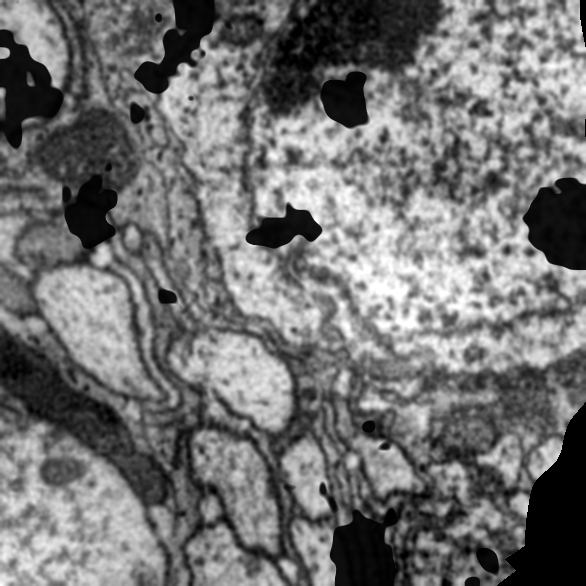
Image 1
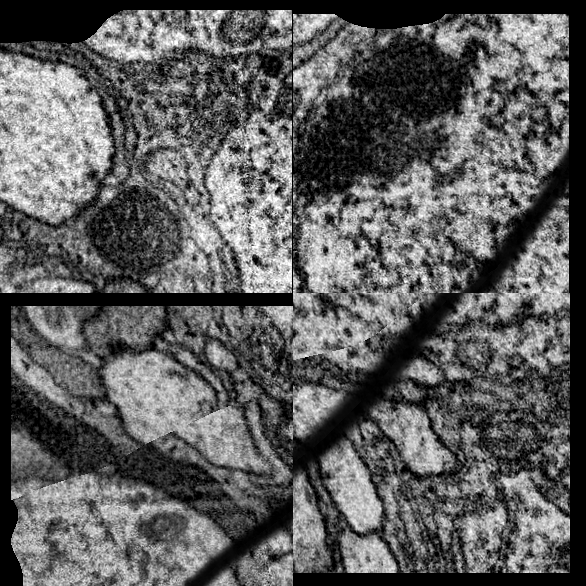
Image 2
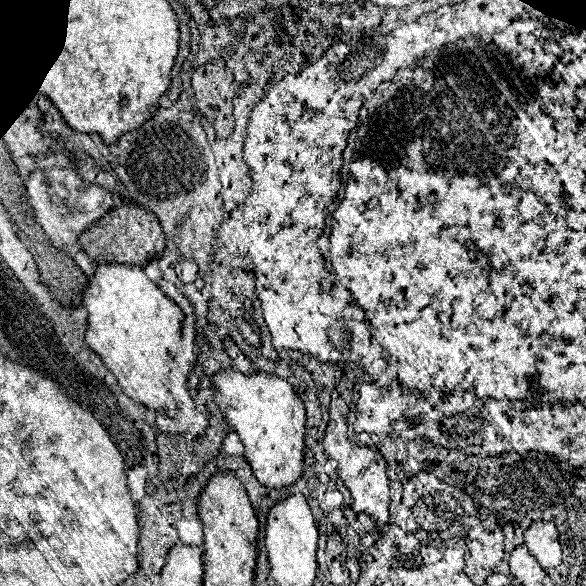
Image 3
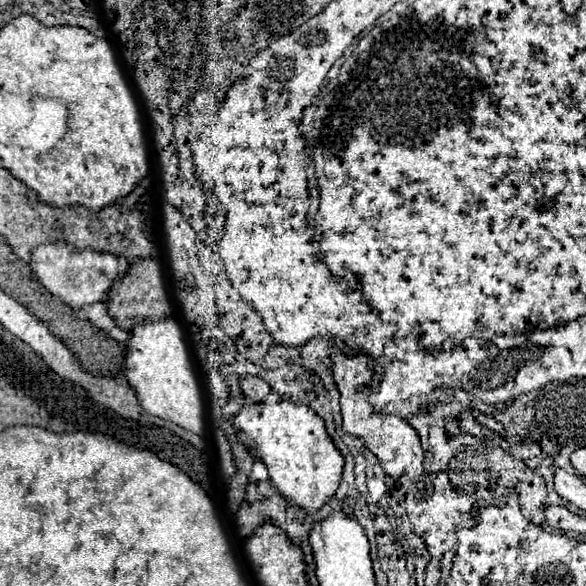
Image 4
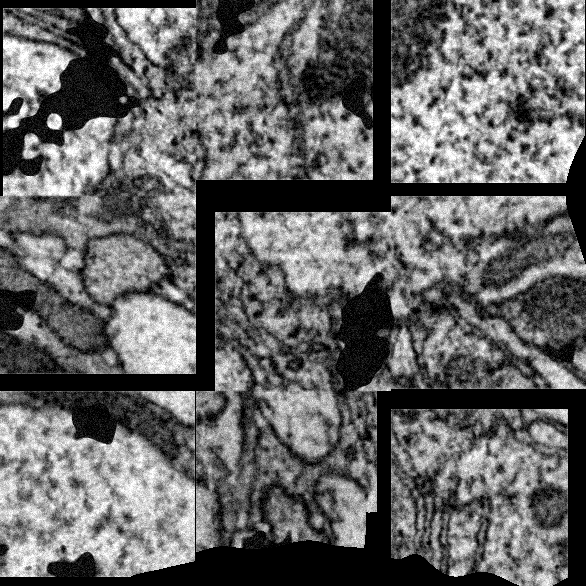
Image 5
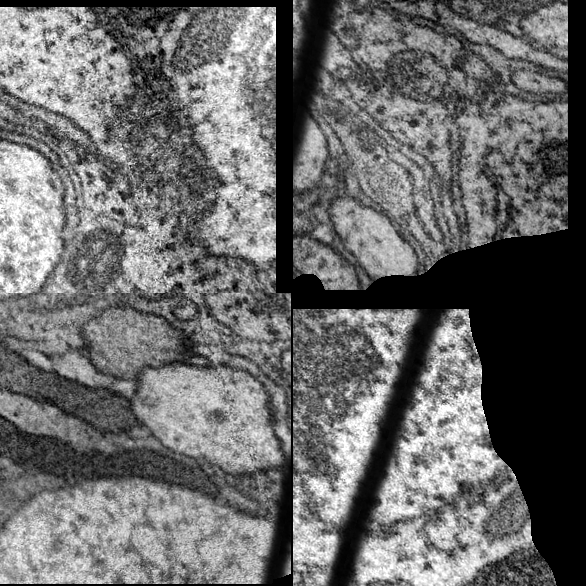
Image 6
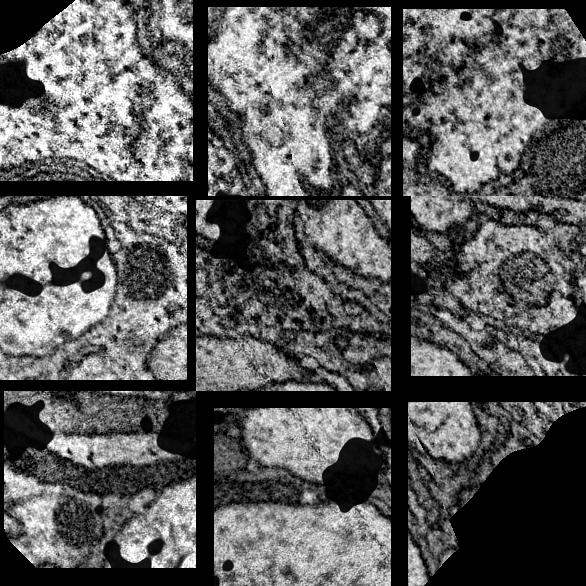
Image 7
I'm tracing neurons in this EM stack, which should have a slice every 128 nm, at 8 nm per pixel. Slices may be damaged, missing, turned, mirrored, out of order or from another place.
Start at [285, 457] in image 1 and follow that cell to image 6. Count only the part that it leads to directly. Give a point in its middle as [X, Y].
[387, 258]

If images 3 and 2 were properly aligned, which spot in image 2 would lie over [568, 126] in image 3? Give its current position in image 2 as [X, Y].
[513, 105]

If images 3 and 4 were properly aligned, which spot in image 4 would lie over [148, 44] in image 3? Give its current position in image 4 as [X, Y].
[108, 86]

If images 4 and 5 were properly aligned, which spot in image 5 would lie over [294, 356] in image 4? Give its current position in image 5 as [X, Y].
[305, 330]

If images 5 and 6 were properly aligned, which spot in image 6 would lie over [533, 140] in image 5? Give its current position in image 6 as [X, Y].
[440, 439]

